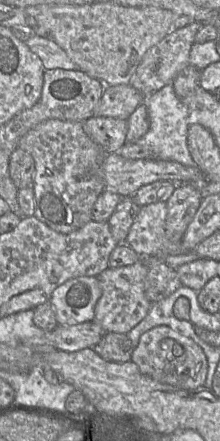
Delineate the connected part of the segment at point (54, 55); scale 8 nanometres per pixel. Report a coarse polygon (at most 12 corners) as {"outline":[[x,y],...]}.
{"outline":[[35,35],[26,42],[46,70],[78,70],[52,39]]}

